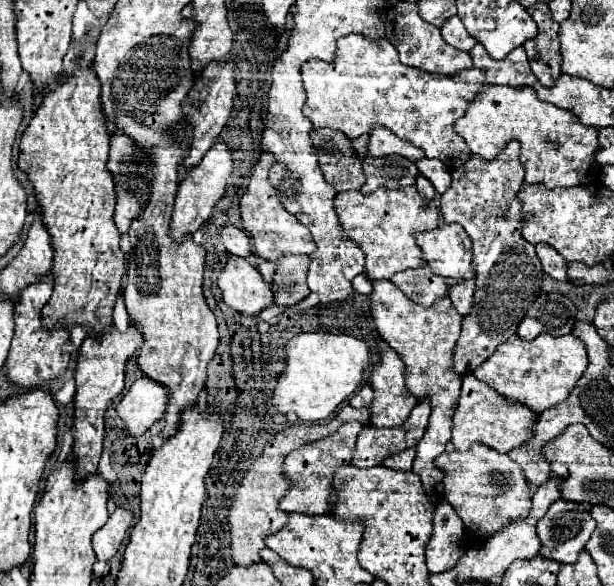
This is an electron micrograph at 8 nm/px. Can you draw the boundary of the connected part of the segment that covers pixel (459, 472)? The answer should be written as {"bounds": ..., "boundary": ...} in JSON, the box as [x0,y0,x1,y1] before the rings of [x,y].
{"bounds":[436,443,532,537],"boundary":[[[476,443],[466,453],[460,451],[442,453],[436,459],[436,465],[446,473],[442,481],[444,499],[456,509],[468,535],[488,537],[492,533],[498,533],[512,521],[526,517],[528,509],[532,507],[524,471],[516,463],[512,463],[508,455],[496,453],[486,445]]]}

